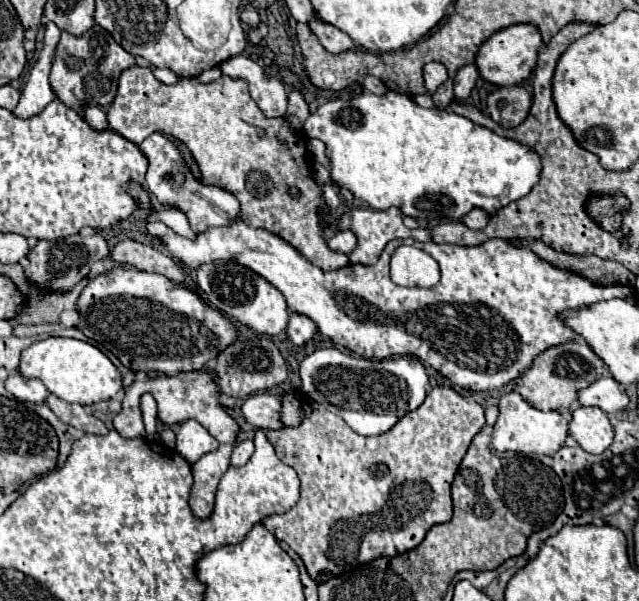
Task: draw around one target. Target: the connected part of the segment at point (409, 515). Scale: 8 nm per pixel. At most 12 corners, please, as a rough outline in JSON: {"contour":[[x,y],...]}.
{"contour":[[436,387],[376,437],[318,403],[272,433],[262,525],[316,583],[450,521],[484,409]]}

